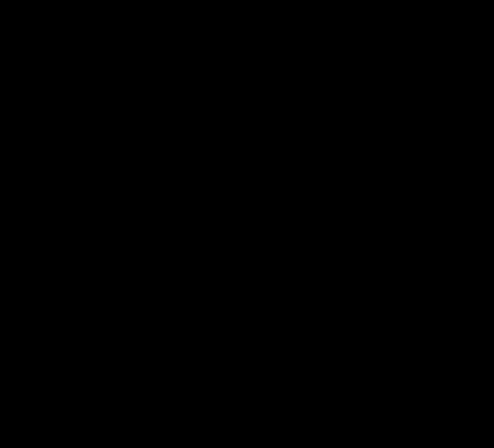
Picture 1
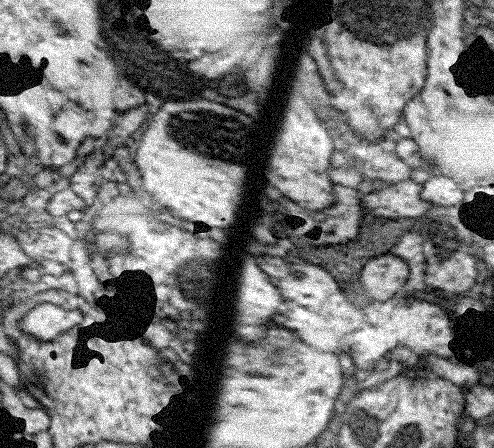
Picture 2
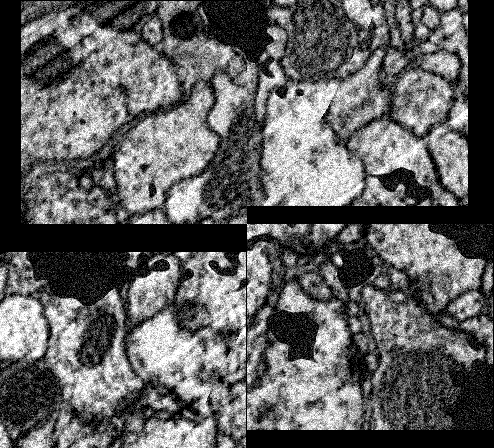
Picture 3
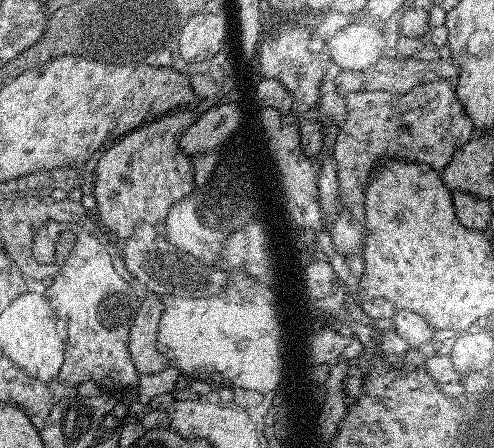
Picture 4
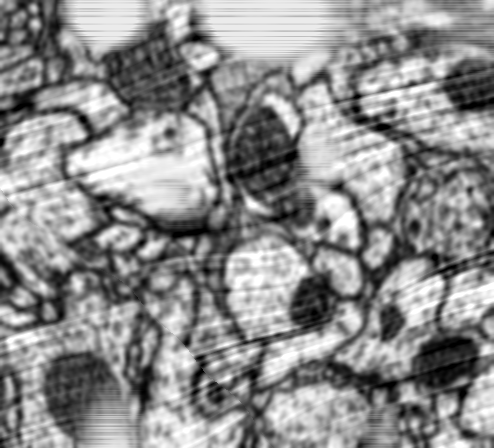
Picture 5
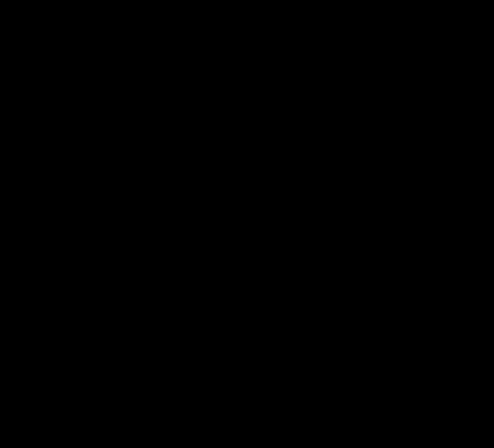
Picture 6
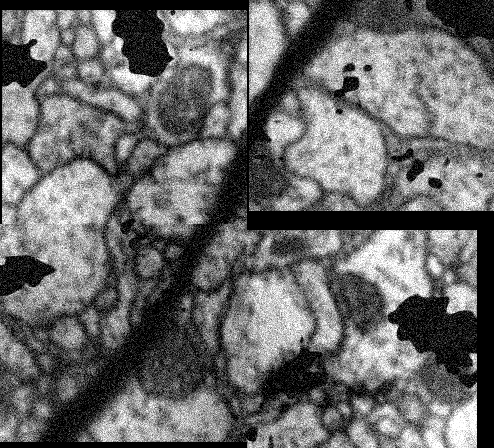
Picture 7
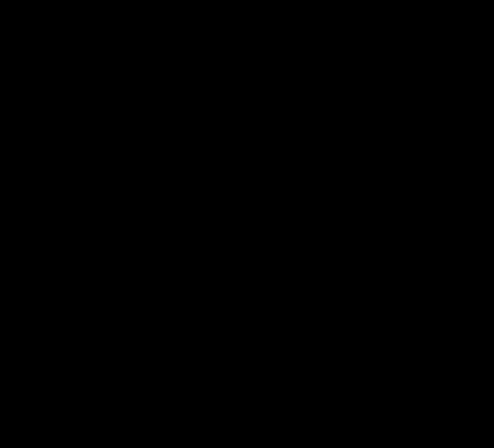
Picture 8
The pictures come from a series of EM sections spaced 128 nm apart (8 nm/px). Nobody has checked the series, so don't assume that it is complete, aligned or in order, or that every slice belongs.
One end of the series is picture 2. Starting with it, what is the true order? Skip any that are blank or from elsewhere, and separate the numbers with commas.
2, 5, 3, 7, 4

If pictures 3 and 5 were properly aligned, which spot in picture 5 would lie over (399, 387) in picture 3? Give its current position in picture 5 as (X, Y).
(105, 398)

